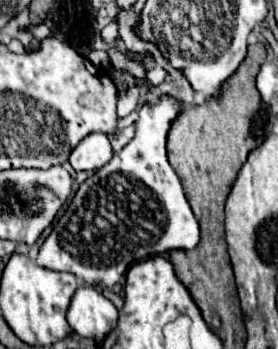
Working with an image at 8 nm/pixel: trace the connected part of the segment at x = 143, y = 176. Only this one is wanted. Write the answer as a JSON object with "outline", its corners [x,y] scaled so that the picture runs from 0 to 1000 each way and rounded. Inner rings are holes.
{"outline":[[[583,275],[568,298],[504,309],[489,390],[281,539],[237,613],[137,722],[129,751],[144,762],[259,779],[331,819],[403,825],[446,797],[468,756],[496,745],[604,716],[705,711],[719,693],[712,630],[597,453],[597,384],[662,309],[669,298],[619,275]]]}

